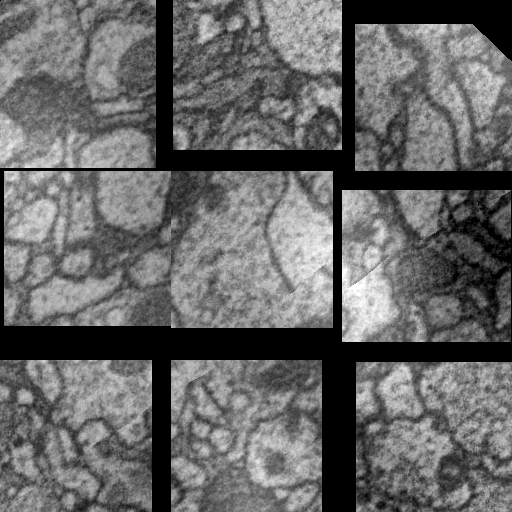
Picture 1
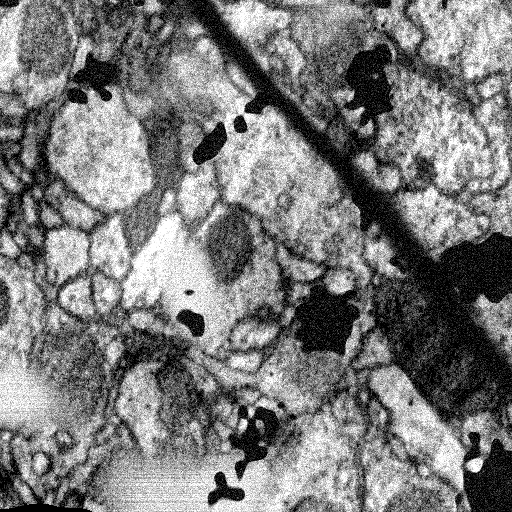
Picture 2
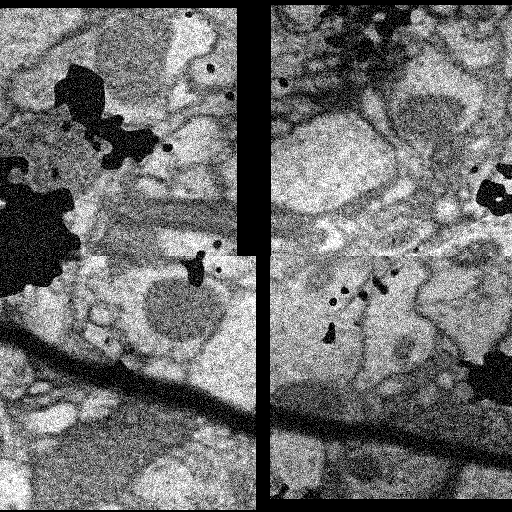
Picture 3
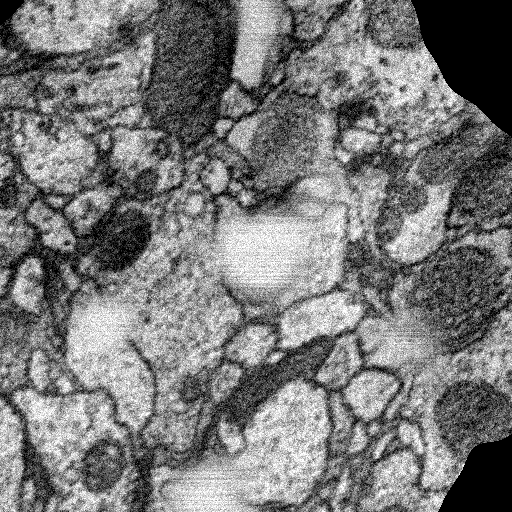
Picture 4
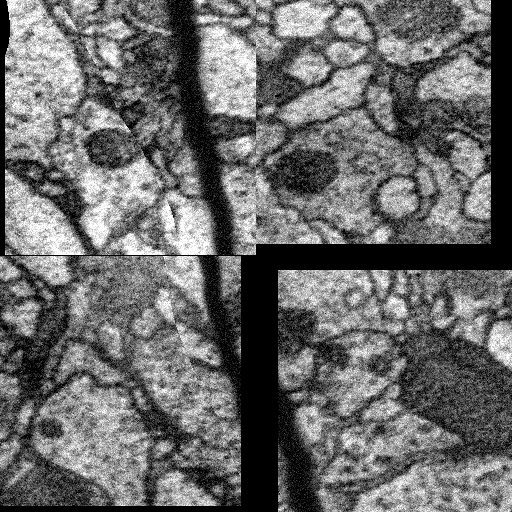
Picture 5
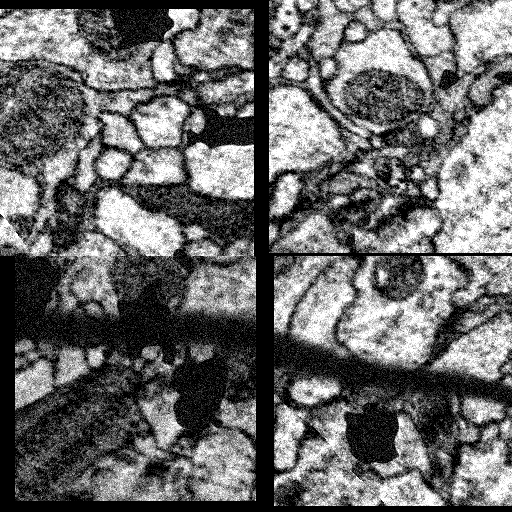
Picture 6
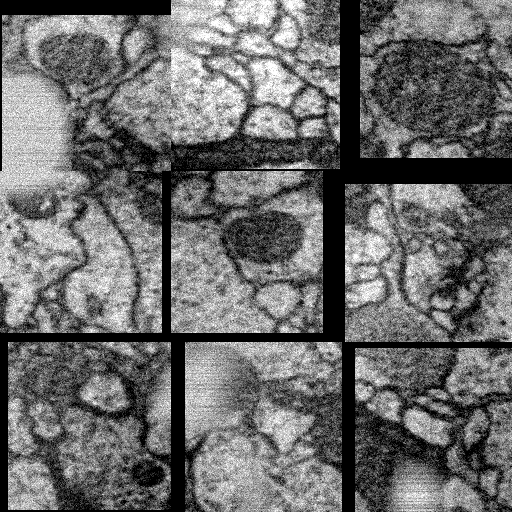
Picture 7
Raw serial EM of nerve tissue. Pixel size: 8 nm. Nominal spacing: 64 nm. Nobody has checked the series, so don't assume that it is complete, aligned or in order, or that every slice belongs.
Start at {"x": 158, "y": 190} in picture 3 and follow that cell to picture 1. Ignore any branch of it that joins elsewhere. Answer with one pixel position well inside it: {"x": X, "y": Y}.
{"x": 43, "y": 267}

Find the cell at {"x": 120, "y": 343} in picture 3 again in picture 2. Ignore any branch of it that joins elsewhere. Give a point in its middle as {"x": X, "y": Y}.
{"x": 247, "y": 360}

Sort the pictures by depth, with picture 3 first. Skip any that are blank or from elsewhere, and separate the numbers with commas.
3, 7, 6, 4, 2, 5, 1

